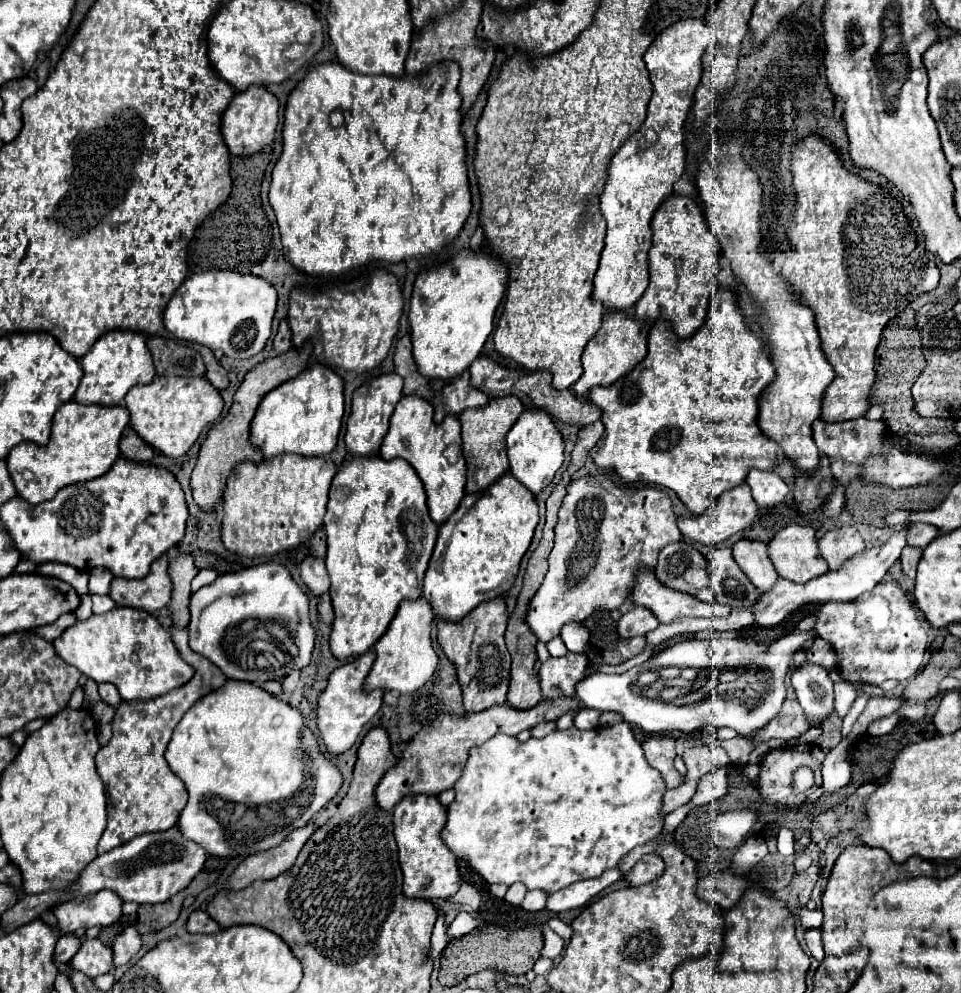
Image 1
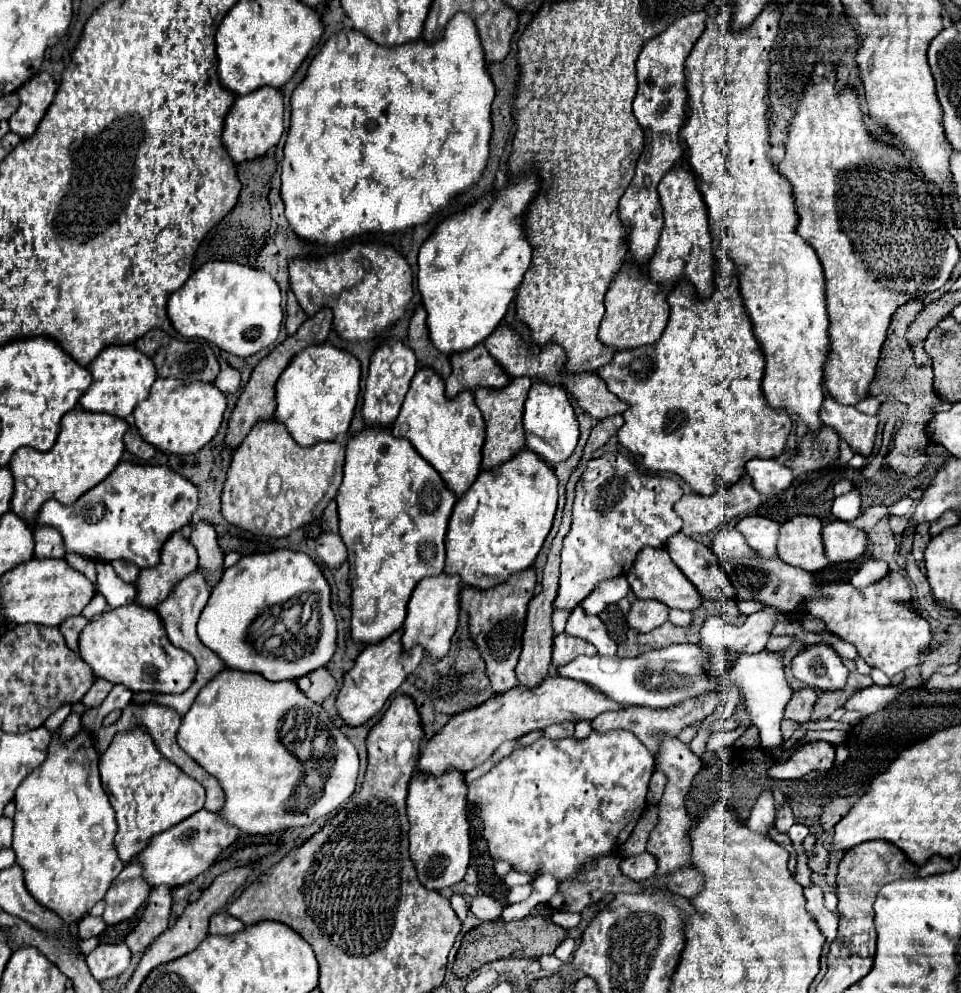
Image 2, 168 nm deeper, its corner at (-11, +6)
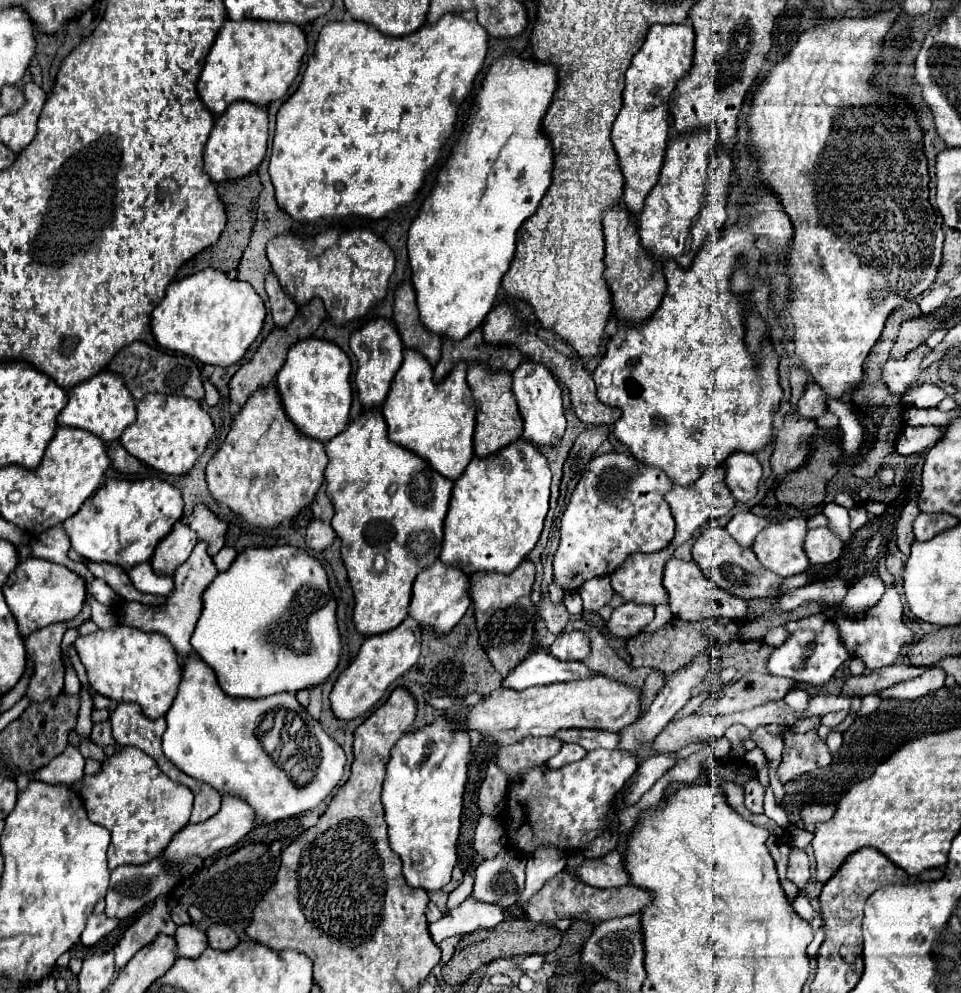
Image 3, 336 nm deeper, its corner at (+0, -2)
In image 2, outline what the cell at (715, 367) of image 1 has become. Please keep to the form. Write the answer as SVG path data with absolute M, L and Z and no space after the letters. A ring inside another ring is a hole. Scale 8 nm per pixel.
M724 250L716 254L716 260L716 292L708 300L696 300L692 288L682 282L668 294L670 318L662 338L652 346L616 352L612 362L598 370L608 390L630 406L622 414L624 426L616 432L618 442L628 448L632 456L640 456L642 468L672 472L702 496L712 496L718 488L734 484L744 474L748 460L778 458L792 430L790 416L784 410L770 408L764 400L762 376L766 360L742 302L734 262Z

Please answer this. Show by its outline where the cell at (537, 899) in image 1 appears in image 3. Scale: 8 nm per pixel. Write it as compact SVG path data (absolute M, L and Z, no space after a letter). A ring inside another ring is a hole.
M467 898L463 904L445 914L441 920L429 924L429 934L435 944L441 944L443 940L457 934L463 936L475 932L477 928L493 928L499 922L503 922L503 918L505 918L503 908Z

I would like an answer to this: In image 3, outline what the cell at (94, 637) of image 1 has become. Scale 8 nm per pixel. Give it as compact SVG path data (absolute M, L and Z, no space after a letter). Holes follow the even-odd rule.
M117 624L109 630L79 636L75 650L87 670L91 686L105 698L115 702L135 702L151 720L163 716L173 704L181 680L181 664L167 636Z

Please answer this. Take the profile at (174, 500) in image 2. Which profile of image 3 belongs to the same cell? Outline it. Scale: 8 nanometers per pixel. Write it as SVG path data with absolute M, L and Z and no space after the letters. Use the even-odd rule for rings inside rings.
M159 478L147 480L107 480L91 498L85 500L81 510L63 522L71 546L93 562L117 564L123 570L135 564L149 562L155 546L171 532L173 524L183 514L181 490Z

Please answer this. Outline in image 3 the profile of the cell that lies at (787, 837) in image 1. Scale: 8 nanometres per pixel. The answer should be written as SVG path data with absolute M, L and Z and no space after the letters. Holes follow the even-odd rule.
M768 786L765 791L765 816L769 816L771 820L775 820L781 828L789 828L787 814L785 814L785 812L779 808L779 804L775 802L775 796L770 786Z

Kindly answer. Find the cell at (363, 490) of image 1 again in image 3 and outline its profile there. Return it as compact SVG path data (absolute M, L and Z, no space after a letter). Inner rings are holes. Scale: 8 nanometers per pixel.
M379 408L363 410L347 426L347 430L331 438L325 448L329 456L329 464L325 470L327 496L331 498L335 508L331 526L341 538L341 556L355 594L353 622L361 634L383 634L397 628L407 618L413 580L425 566L433 564L439 558L443 544L443 520L447 516L453 480L437 474L433 468L429 468L429 462L421 460L421 456L417 456L415 452L393 444L387 438L387 424ZM377 552L383 552L387 560L383 572L377 572L373 568L373 558Z

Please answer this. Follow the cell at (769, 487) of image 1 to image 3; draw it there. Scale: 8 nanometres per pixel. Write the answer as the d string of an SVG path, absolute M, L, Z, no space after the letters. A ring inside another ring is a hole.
M735 452L725 460L725 484L737 502L749 502L757 494L761 464L755 454Z

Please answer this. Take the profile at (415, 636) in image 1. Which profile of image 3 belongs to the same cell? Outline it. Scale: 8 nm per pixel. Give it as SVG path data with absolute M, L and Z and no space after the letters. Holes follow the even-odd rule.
M435 560L425 572L421 572L413 584L413 598L409 606L409 616L415 618L421 626L433 624L437 628L437 634L449 632L465 614L469 608L469 576L463 574L459 568L453 568L449 564L443 564L441 560Z

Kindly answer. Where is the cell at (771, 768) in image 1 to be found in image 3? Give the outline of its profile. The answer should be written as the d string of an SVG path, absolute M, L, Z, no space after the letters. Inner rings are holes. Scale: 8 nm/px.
M787 730L783 734L783 762L779 766L781 782L789 782L815 768L825 768L831 764L831 752L825 740L819 738L817 730L797 734Z

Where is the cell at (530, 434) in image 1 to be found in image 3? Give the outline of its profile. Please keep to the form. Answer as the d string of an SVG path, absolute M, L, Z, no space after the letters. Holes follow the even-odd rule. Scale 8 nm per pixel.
M523 360L513 372L513 394L517 398L525 428L523 428L523 440L533 440L537 446L553 446L563 438L565 432L565 410L561 402L561 388L553 376L553 372L533 360Z

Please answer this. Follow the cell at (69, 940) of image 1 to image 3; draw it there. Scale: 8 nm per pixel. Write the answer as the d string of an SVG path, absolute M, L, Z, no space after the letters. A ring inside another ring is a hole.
M91 914L89 920L87 920L87 926L81 934L81 944L93 946L103 936L107 936L111 930L115 930L117 926L119 926L117 918L107 918L105 914Z

